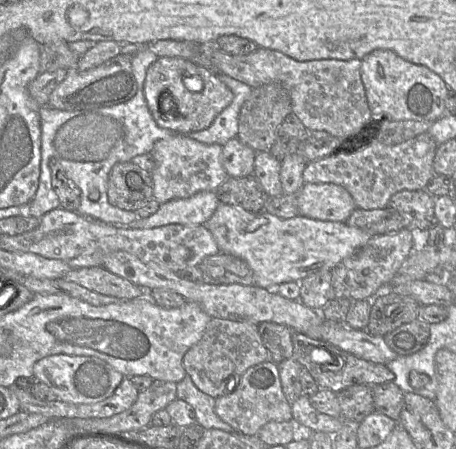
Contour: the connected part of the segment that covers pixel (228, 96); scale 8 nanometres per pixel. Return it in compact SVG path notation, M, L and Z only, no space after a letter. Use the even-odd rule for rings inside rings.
M158 57L147 69L143 90L156 124L177 134L208 128L233 99L232 91L217 77L217 72L179 57ZM185 76L198 79L198 87L188 89L183 83Z

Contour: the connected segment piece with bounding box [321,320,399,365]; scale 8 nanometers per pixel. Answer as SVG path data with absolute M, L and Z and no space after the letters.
M325 320L321 326L321 341L348 352L360 359L386 365L399 355L381 336L372 336L366 330L356 330L345 322Z

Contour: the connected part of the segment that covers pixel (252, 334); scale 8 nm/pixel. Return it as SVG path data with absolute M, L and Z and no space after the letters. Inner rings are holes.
M212 318L202 338L185 353L183 365L196 387L203 393L217 399L233 392L241 376L248 368L268 360L270 360L269 351L261 341L258 324L249 321ZM214 357L228 357L234 365L234 371L231 376L219 383L213 382L208 376L208 363Z

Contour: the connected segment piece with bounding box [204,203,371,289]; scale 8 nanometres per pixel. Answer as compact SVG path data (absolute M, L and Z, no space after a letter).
M221 203L204 225L215 239L220 253L245 261L253 272L253 285L264 289L299 282L320 269L332 270L371 238L368 233L345 222L321 221L299 215L279 218L263 210L247 212Z

